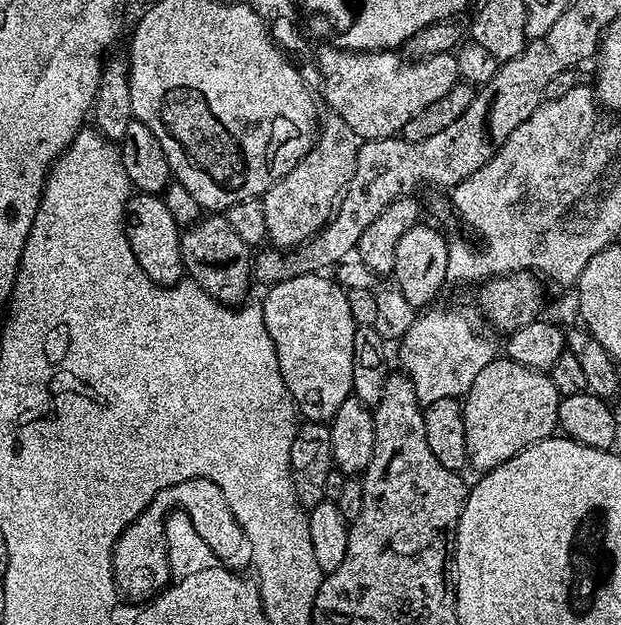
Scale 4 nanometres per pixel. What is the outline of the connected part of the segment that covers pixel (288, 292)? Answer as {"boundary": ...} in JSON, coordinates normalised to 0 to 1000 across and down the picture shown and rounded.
{"boundary":[[[488,437],[436,458],[430,467],[425,482],[422,480],[428,530],[435,530],[435,542],[448,568],[448,587],[454,594],[454,606],[467,626],[470,643],[477,646],[477,659],[491,675],[533,675],[544,651],[551,651],[551,645],[568,634],[570,530],[575,517],[570,504],[564,504],[559,467],[522,437]]]}

